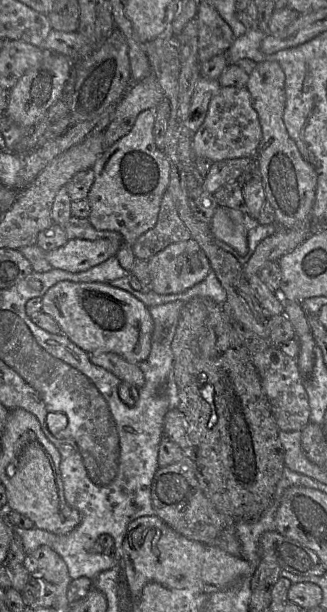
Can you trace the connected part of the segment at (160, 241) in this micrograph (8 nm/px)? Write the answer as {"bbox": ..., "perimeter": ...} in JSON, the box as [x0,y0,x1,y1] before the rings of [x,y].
{"bbox":[132,190,191,261],"perimeter":[[[166,190],[155,226],[141,235],[132,249],[137,259],[148,261],[167,246],[190,239],[191,234],[180,218],[171,194]]]}

